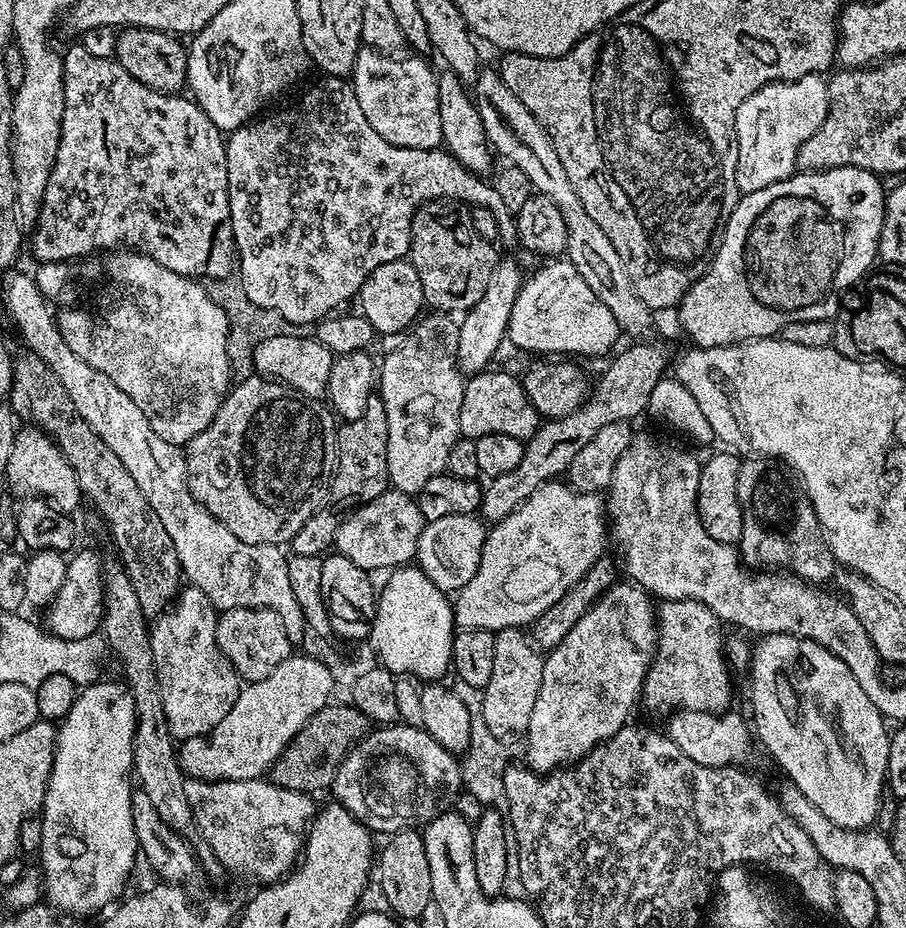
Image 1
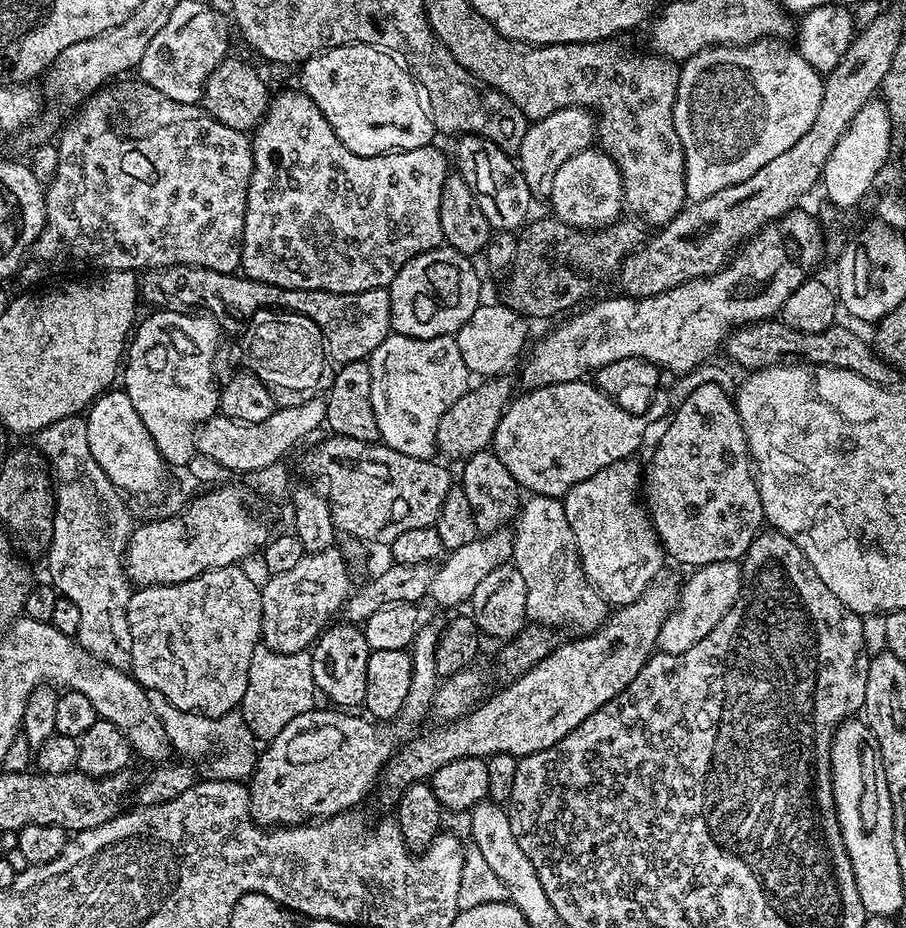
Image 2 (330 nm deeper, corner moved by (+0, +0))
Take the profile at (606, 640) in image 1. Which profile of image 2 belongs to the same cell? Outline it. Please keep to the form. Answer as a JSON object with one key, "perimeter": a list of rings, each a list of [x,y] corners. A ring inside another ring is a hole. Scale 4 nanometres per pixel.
{"perimeter":[[[735,560],[701,564],[693,572],[696,573],[685,582],[684,588],[682,584],[679,589],[678,603],[664,617],[664,625],[668,628],[666,640],[676,640],[674,648],[681,648],[682,651],[690,650],[690,646],[706,638],[709,629],[726,618],[744,585],[741,565]]]}

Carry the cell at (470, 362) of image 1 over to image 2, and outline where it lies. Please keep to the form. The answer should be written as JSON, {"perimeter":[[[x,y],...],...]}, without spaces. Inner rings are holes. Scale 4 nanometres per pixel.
{"perimeter":[[[559,108],[546,118],[529,123],[526,138],[522,138],[518,153],[518,167],[522,178],[526,178],[526,186],[530,186],[533,197],[551,197],[554,178],[558,170],[562,170],[562,162],[584,151],[593,143],[596,121],[595,115],[587,108]]]}

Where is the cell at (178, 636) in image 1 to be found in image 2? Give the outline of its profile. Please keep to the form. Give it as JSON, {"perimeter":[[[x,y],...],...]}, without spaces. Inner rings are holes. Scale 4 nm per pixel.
{"perimeter":[[[233,566],[230,568],[211,568],[209,572],[204,572],[198,578],[190,578],[186,582],[178,582],[177,584],[153,584],[151,586],[140,586],[133,591],[132,597],[130,598],[130,606],[128,607],[128,621],[130,622],[130,638],[132,639],[132,663],[130,665],[130,675],[143,686],[144,689],[152,689],[157,691],[159,694],[164,694],[166,698],[174,706],[178,707],[179,710],[199,712],[206,716],[222,716],[228,712],[235,712],[241,707],[243,702],[243,694],[246,693],[248,671],[250,670],[251,658],[254,655],[254,650],[257,645],[261,643],[262,637],[260,631],[262,630],[262,598],[260,597],[261,585],[255,584],[246,573],[243,572],[243,567]]]}

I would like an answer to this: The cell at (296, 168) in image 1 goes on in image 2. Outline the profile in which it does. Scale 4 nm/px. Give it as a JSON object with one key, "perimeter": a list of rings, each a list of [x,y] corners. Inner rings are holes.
{"perimeter":[[[303,90],[296,92],[280,92],[271,97],[268,109],[263,118],[251,133],[252,141],[252,173],[250,186],[246,194],[246,222],[244,223],[244,241],[240,244],[240,263],[243,275],[258,282],[273,284],[279,288],[301,288],[311,292],[341,292],[354,294],[365,292],[371,288],[388,288],[392,280],[402,270],[406,261],[412,260],[418,254],[428,252],[432,248],[444,244],[442,222],[440,221],[440,207],[442,206],[442,186],[450,175],[450,160],[436,149],[436,146],[415,148],[414,150],[399,150],[384,152],[381,156],[359,156],[354,154],[334,134],[330,122],[318,110],[318,106]]]}

